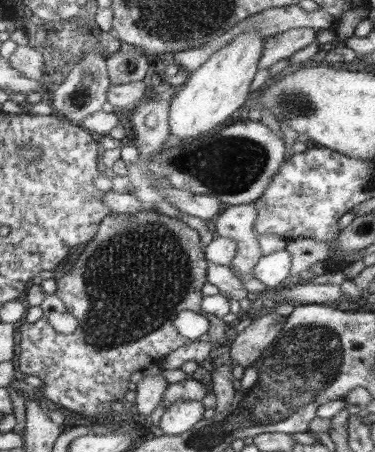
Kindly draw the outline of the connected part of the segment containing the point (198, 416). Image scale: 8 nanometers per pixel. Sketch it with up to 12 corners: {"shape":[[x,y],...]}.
{"shape":[[179,400],[160,418],[160,433],[178,436],[203,422],[200,400]]}

